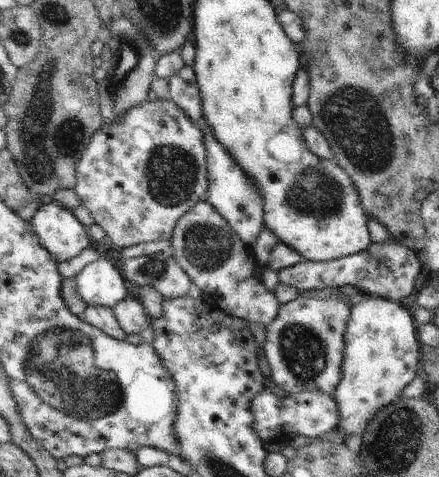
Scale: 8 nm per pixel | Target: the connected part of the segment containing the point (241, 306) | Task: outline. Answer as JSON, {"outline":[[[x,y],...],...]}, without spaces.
{"outline":[[[199,201],[177,221],[170,241],[172,255],[193,284],[210,297],[219,296],[213,300],[217,307],[229,315],[265,326],[277,316],[280,304],[275,294],[255,277],[257,264],[252,249],[207,201]]]}

